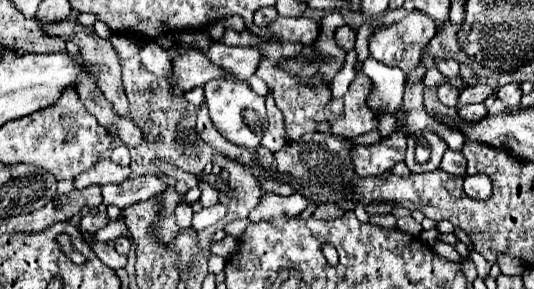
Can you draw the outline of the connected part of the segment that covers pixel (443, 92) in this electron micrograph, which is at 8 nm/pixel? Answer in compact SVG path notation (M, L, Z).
M442 84L442 86L438 88L438 98L440 98L440 102L446 104L446 106L450 106L450 108L456 108L458 96L460 96L460 90L454 88L454 86L450 86L450 84Z

